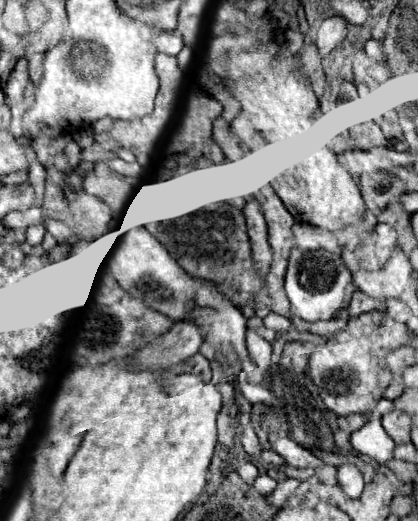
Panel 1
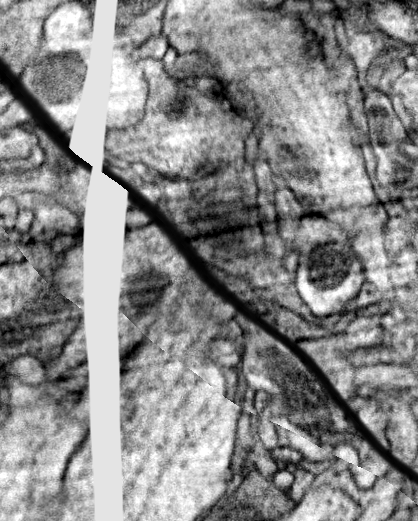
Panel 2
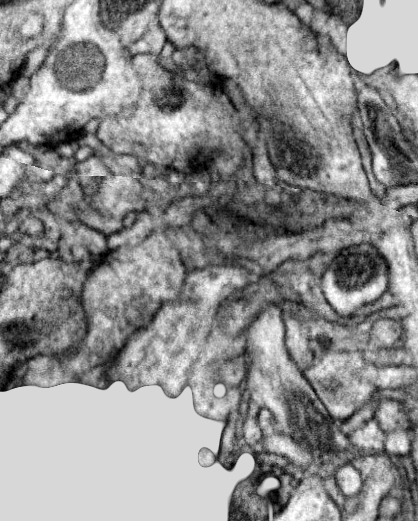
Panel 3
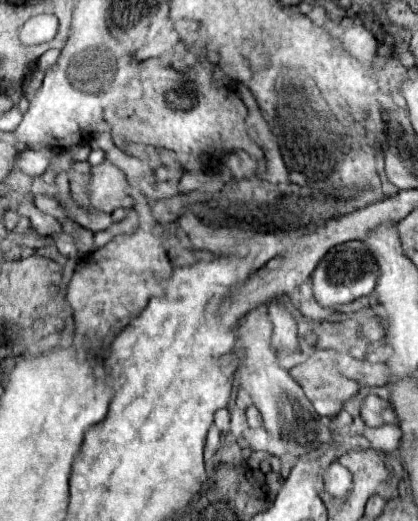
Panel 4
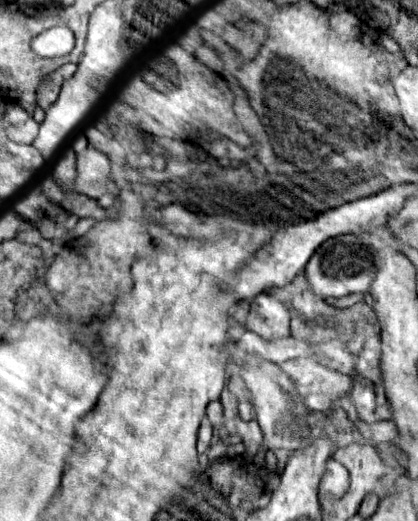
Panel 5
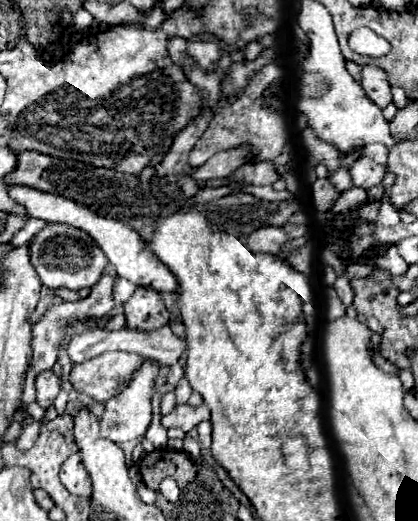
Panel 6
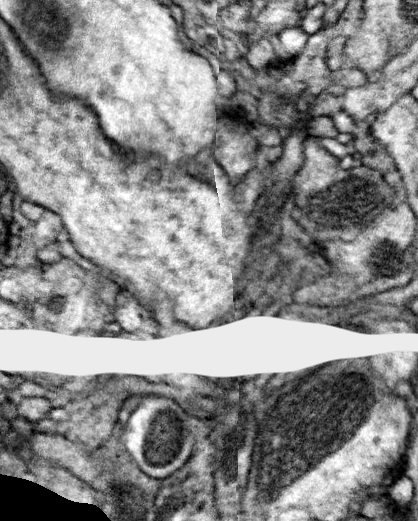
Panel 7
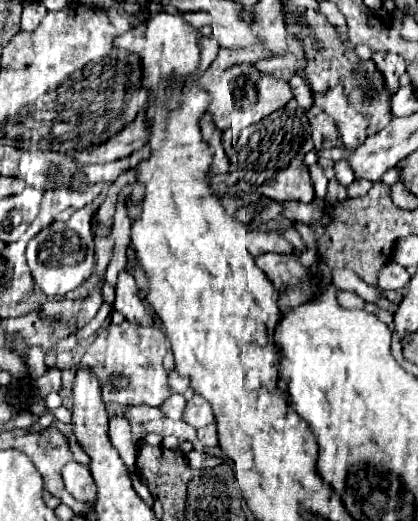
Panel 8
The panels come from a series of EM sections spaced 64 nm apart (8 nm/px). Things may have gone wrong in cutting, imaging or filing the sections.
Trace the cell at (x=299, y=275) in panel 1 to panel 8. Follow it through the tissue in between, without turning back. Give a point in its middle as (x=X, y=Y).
(x=61, y=257)

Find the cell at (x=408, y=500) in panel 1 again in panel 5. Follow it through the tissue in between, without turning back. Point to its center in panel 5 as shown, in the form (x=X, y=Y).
(x=370, y=505)

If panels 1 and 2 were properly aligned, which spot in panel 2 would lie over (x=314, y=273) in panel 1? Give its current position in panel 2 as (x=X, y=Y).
(x=324, y=268)

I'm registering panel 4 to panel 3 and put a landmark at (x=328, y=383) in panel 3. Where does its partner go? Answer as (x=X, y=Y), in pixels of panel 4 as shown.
(x=315, y=380)

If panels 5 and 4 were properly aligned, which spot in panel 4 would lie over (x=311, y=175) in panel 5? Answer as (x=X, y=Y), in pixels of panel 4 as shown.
(x=321, y=184)

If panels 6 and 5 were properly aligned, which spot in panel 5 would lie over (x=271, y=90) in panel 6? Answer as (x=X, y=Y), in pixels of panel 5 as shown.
(x=169, y=65)

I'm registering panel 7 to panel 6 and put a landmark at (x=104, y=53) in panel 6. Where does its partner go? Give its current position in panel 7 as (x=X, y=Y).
(x=377, y=457)

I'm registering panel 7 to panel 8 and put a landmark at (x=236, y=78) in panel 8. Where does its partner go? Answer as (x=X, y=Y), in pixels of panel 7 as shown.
(x=403, y=270)

